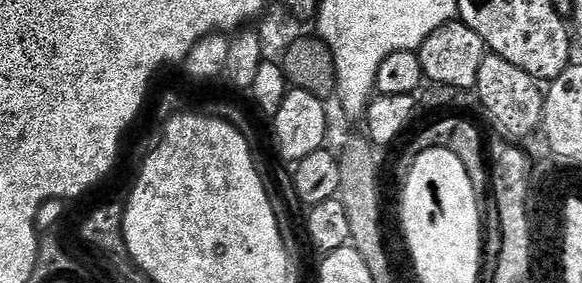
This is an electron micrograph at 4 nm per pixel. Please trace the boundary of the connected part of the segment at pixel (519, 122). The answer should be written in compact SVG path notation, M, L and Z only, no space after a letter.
M491 52L485 53L482 66L478 68L478 80L474 91L480 97L486 113L492 117L496 125L495 133L501 138L521 140L541 129L544 121L545 91L541 83L530 76L530 72L522 72L522 68L510 64L510 60L502 60L502 56Z

